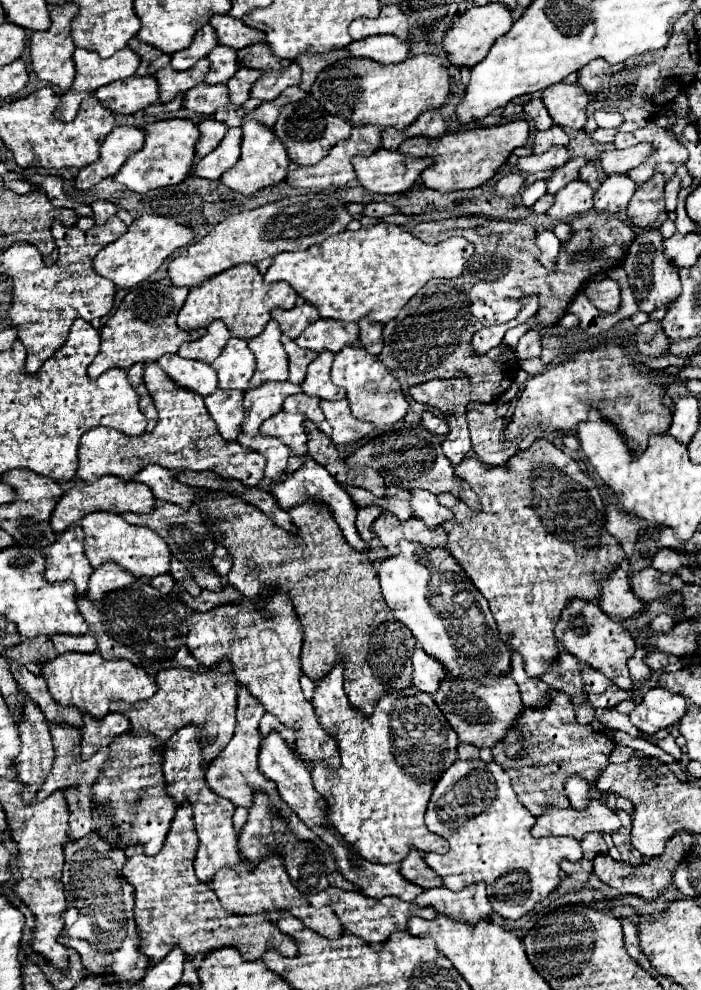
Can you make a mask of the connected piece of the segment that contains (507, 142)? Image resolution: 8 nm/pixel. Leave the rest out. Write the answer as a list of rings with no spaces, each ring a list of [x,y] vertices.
[[[516,120],[504,126],[492,128],[472,128],[464,132],[444,134],[440,138],[412,138],[400,144],[398,152],[412,158],[432,158],[432,164],[422,172],[422,184],[438,192],[468,190],[486,184],[498,168],[506,162],[514,148],[526,146],[528,140],[528,122]]]

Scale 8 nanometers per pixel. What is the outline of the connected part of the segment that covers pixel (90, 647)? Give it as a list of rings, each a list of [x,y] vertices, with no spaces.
[[[56,634],[50,638],[56,646],[56,652],[62,654],[62,652],[96,652],[96,638],[90,636],[90,634],[84,634],[84,636],[62,636],[62,634]]]

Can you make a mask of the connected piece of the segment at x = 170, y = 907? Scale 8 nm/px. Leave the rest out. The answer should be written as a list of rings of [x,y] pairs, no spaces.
[[[188,804],[176,810],[172,828],[158,856],[148,858],[140,846],[126,850],[124,878],[134,886],[134,920],[140,936],[140,952],[158,964],[174,946],[190,958],[224,946],[232,946],[242,952],[244,960],[260,960],[266,950],[278,950],[282,956],[298,956],[296,942],[282,934],[264,914],[260,916],[234,916],[226,912],[208,884],[202,884],[194,876],[194,856],[198,840],[192,824],[192,808]]]

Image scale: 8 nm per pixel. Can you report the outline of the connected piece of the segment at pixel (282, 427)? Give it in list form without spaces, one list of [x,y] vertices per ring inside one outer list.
[[[278,412],[276,416],[268,418],[262,426],[260,432],[264,436],[276,436],[290,448],[290,456],[306,456],[306,430],[304,430],[304,414],[288,414],[288,412]]]

